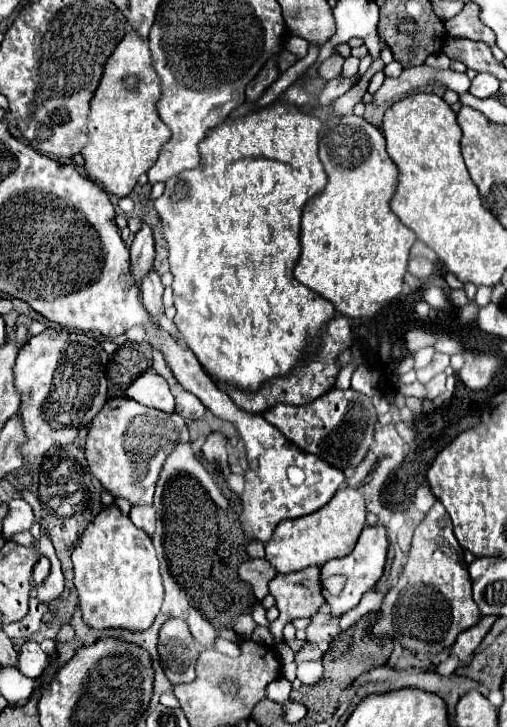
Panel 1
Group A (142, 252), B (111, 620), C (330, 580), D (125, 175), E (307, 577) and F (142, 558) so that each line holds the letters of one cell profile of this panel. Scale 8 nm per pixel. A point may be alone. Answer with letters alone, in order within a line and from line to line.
A
B F
C
D
E

